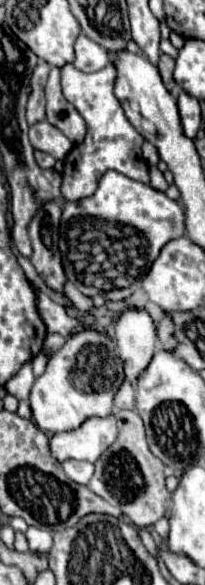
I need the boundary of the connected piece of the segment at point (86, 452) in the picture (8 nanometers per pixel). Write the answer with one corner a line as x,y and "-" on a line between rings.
109,415
107,419
91,417
79,429
67,433
55,433
49,439
49,449
51,455
61,463
65,459
95,463
115,439
117,439
117,425
113,415

